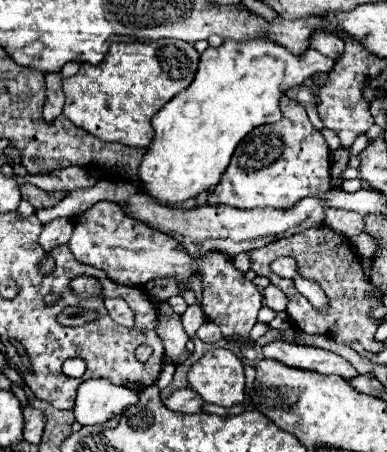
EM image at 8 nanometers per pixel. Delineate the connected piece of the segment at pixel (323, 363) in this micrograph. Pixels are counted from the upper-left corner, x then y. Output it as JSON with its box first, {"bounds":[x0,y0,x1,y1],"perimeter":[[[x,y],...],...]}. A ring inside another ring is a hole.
{"bounds":[262,340,358,380],"perimeter":[[[272,340],[266,346],[262,346],[262,352],[266,358],[274,358],[286,366],[292,366],[292,368],[314,370],[320,374],[338,374],[346,380],[358,376],[356,368],[348,360],[344,360],[342,356],[338,356],[334,352],[322,350],[322,348],[296,346],[296,344]]]}

